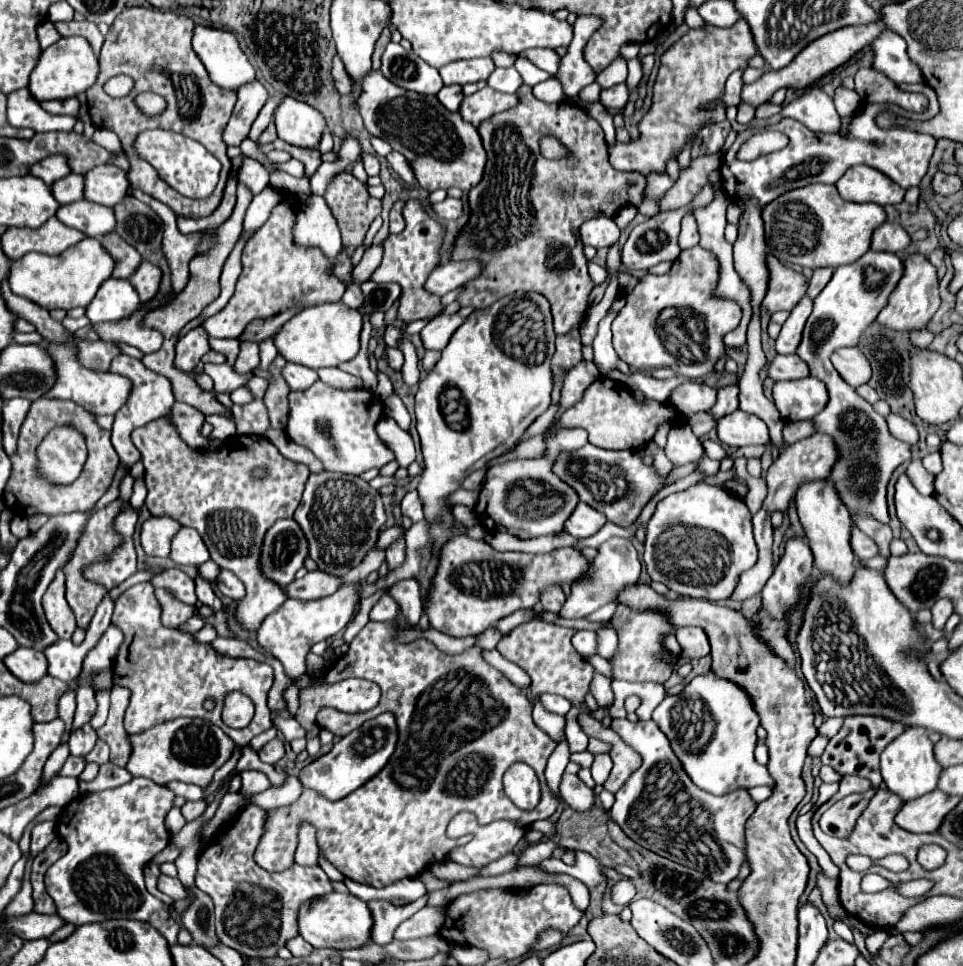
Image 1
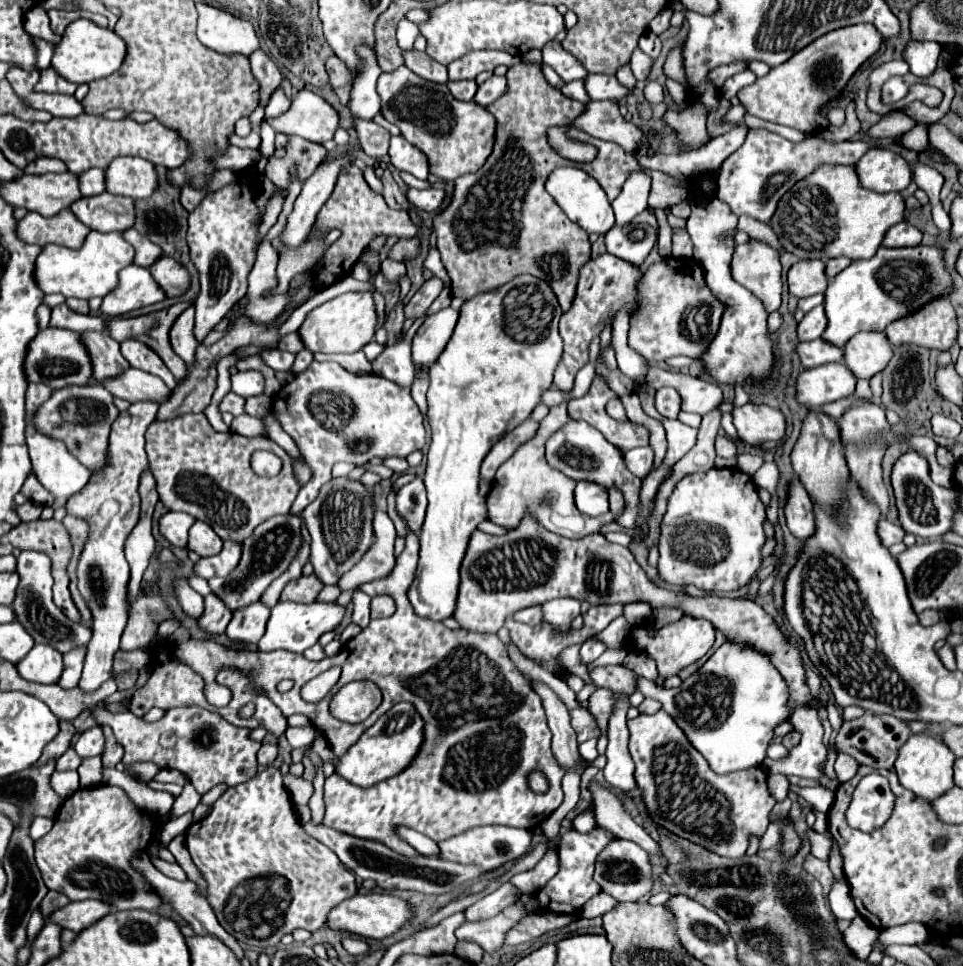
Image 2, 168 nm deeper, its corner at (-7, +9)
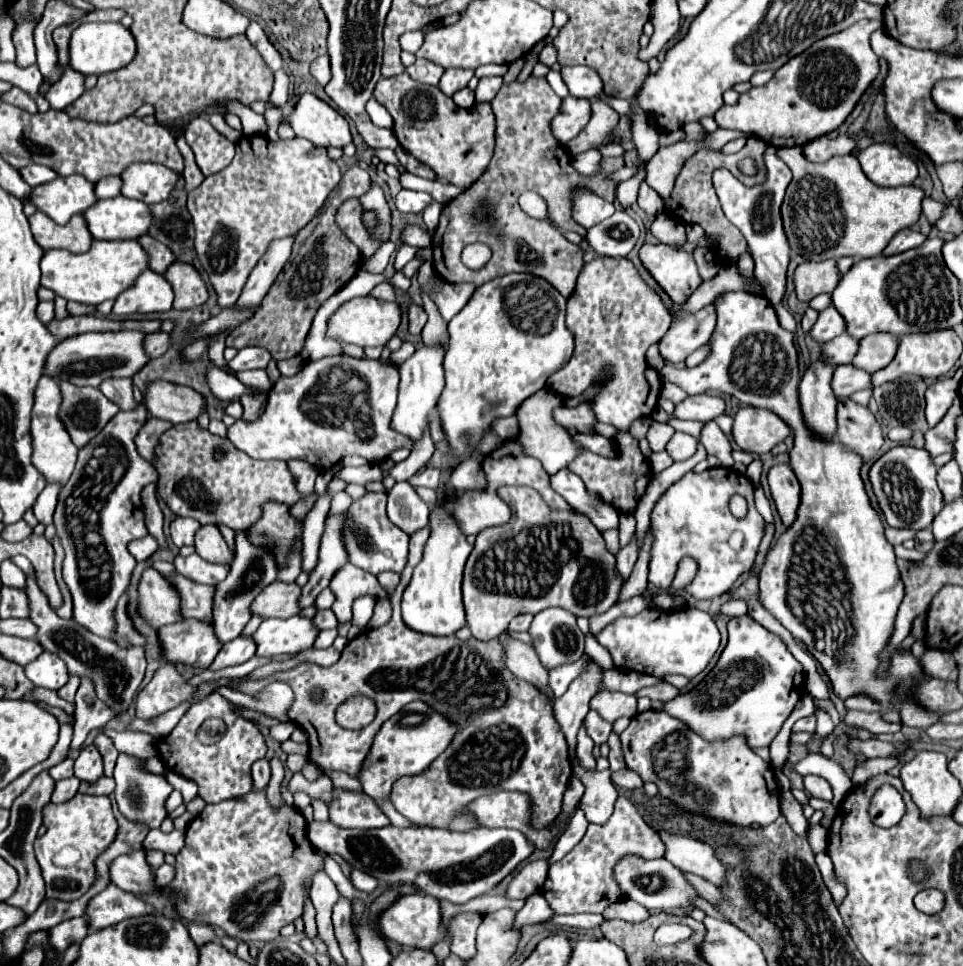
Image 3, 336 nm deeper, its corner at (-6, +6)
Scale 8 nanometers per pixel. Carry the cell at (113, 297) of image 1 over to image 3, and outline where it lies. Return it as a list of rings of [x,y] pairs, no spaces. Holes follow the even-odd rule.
[[[147,270],[141,274],[141,278],[137,278],[137,284],[133,284],[129,292],[121,292],[121,296],[117,296],[113,314],[127,316],[135,312],[167,312],[171,310],[171,304],[173,290],[169,282],[161,274]]]

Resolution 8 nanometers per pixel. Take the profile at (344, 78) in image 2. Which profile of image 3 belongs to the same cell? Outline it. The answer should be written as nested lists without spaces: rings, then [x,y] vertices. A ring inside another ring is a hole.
[[[319,56],[313,64],[311,64],[311,74],[317,78],[317,82],[321,86],[325,86],[329,82],[331,76],[331,68],[329,68],[329,56]]]

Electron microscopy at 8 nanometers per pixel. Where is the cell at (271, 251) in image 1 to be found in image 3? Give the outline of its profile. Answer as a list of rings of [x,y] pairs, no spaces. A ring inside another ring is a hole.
[[[226,333],[214,334],[210,339],[208,356],[221,368],[221,370],[229,370],[228,363],[225,362],[223,352],[225,349]]]

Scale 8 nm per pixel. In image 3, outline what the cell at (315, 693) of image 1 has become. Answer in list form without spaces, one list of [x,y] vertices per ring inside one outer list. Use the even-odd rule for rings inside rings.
[[[351,696],[337,708],[335,720],[343,728],[357,730],[357,728],[369,726],[375,714],[377,714],[375,700],[369,700],[369,696]]]

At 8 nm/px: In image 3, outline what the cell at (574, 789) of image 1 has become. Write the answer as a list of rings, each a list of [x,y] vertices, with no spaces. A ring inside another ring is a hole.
[[[509,640],[505,646],[505,656],[507,656],[507,668],[521,680],[533,684],[537,690],[545,692],[549,690],[549,680],[547,680],[547,670],[541,664],[539,656],[535,650],[519,640]]]

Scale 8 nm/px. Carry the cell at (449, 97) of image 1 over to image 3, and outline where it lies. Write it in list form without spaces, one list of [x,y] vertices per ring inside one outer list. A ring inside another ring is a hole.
[[[461,88],[461,90],[457,90],[457,92],[453,94],[453,100],[455,100],[455,104],[461,106],[461,108],[471,108],[471,106],[475,104],[475,92],[469,90],[469,88]]]

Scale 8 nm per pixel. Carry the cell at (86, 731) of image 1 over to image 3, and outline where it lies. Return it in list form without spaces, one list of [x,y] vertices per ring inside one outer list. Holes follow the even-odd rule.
[[[93,744],[81,748],[79,758],[75,760],[75,776],[87,782],[95,782],[103,776],[103,758]]]

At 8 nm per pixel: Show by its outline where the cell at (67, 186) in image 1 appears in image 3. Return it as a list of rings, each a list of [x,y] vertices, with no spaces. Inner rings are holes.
[[[105,176],[105,180],[99,180],[95,184],[97,198],[113,198],[121,190],[121,178],[119,176]]]

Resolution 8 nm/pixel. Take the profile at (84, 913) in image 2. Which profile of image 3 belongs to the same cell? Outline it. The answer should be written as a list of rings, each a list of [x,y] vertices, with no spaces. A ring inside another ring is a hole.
[[[109,884],[101,894],[93,896],[85,908],[85,916],[89,918],[91,930],[101,930],[101,928],[119,924],[125,918],[143,916],[149,912],[151,914],[155,912],[151,904],[123,892],[115,884]]]

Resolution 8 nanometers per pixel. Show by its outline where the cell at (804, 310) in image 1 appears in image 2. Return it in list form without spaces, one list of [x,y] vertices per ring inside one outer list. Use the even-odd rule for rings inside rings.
[[[824,305],[814,307],[810,313],[804,315],[804,319],[798,323],[798,337],[800,341],[814,341],[818,337],[822,337],[822,333],[826,331],[826,313],[824,313]]]

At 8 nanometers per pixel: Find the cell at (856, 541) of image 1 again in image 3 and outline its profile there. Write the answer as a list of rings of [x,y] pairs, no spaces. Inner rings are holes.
[[[887,526],[887,528],[885,528],[885,538],[887,538],[893,546],[897,546],[897,544],[903,544],[905,540],[909,540],[909,538],[915,538],[915,534],[913,534],[911,530],[899,530],[899,528]]]

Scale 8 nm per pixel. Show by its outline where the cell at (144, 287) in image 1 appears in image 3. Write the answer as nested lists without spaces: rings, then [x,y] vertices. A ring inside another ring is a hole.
[[[173,262],[167,272],[163,274],[165,280],[169,280],[173,292],[175,292],[175,310],[187,310],[201,306],[207,300],[207,288],[201,278],[201,274],[187,262]]]

